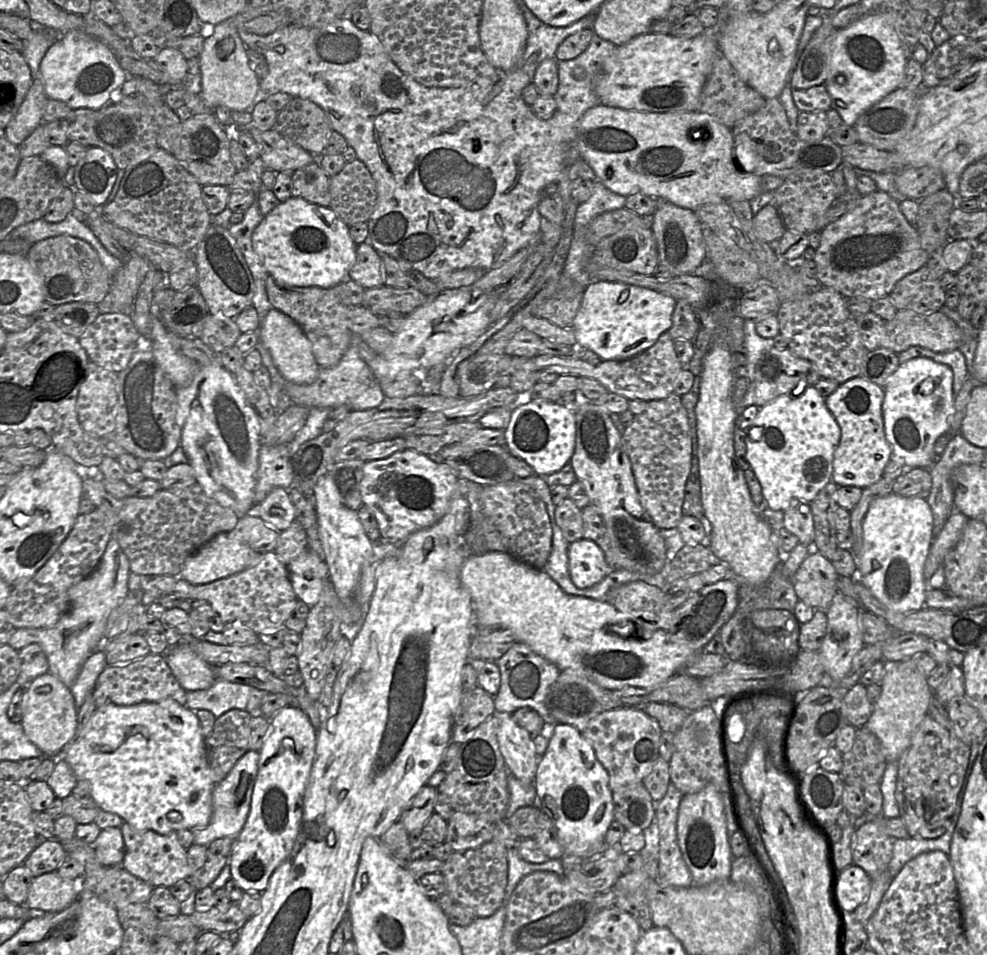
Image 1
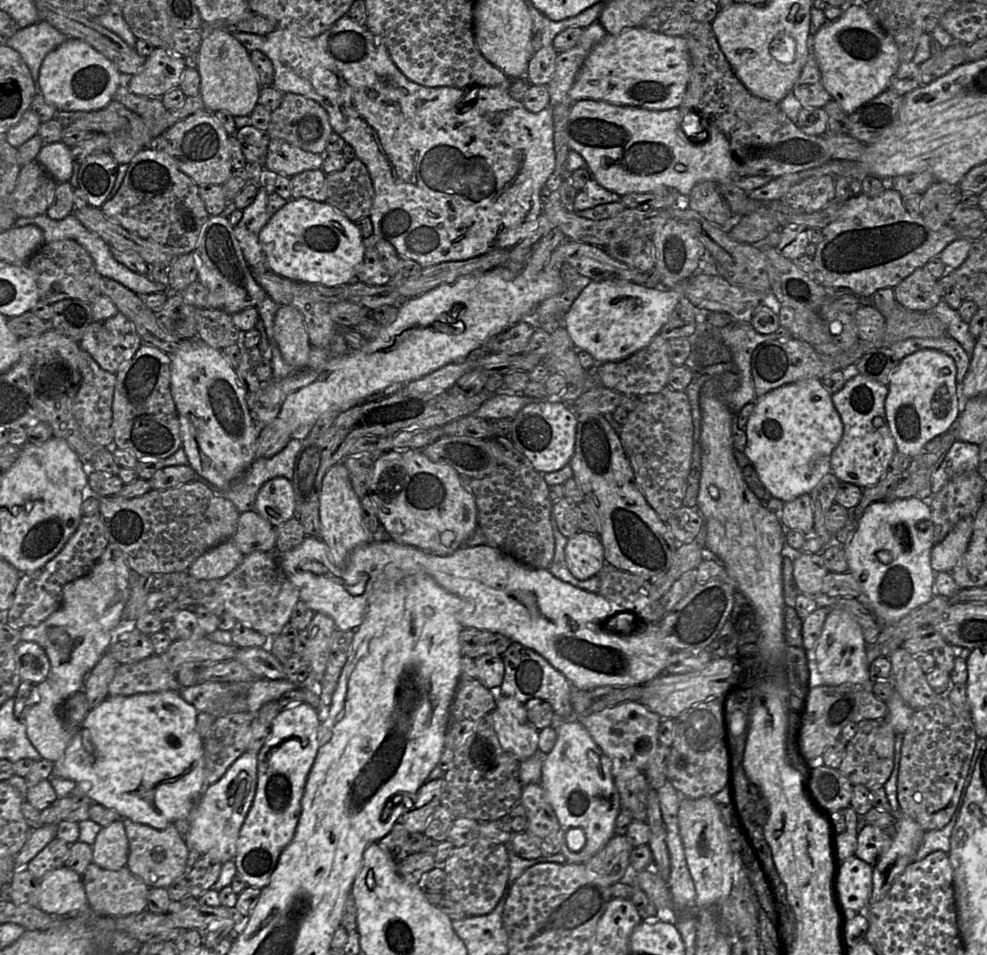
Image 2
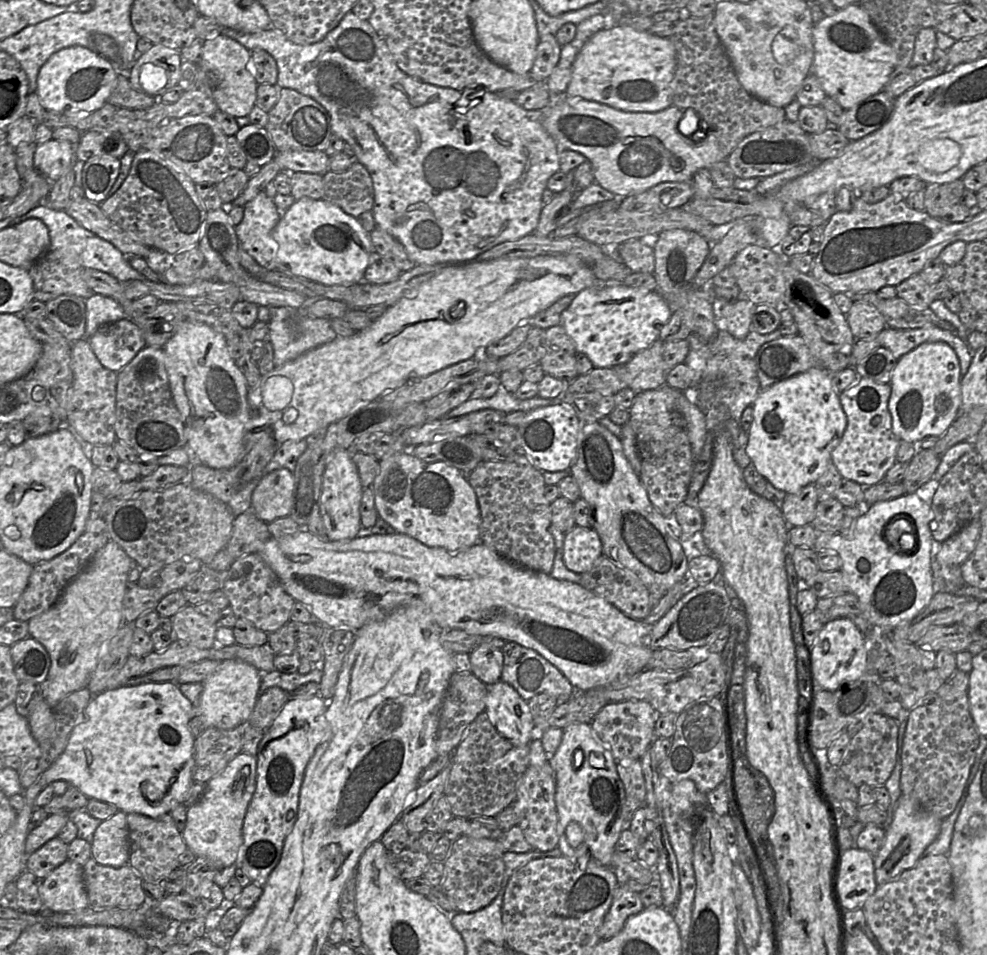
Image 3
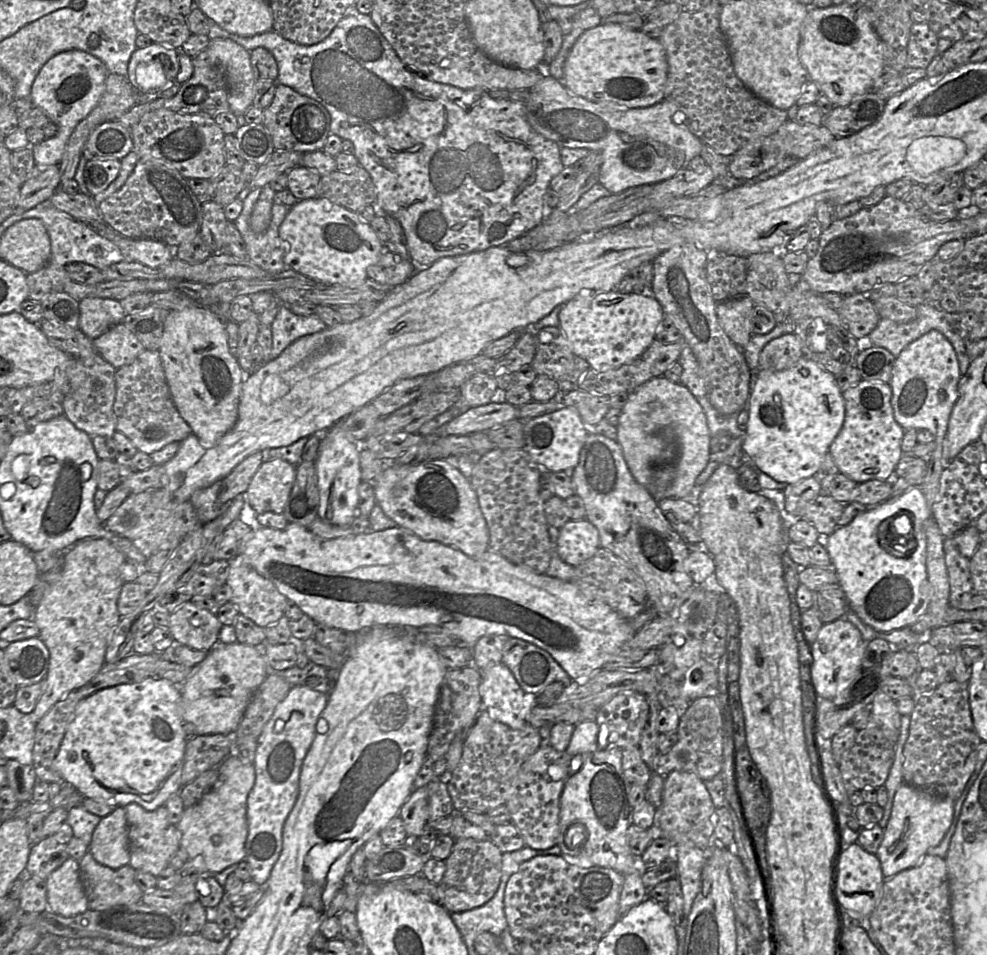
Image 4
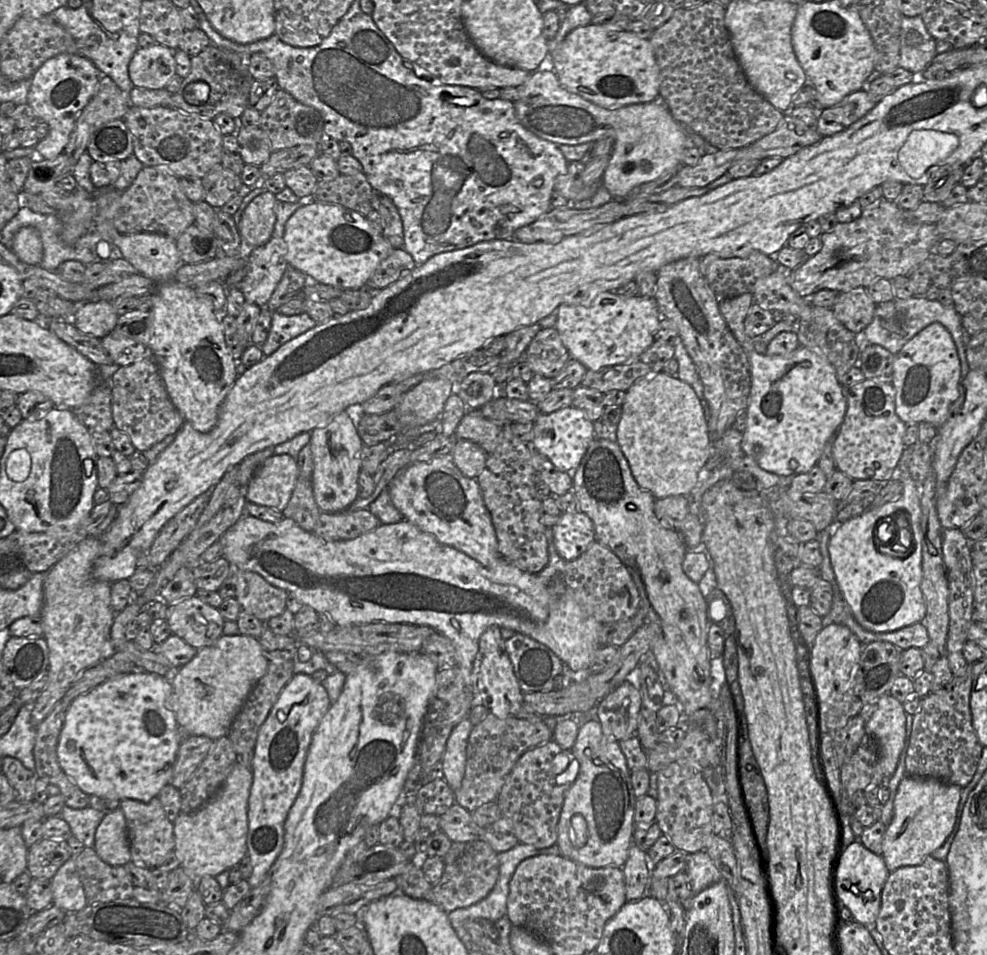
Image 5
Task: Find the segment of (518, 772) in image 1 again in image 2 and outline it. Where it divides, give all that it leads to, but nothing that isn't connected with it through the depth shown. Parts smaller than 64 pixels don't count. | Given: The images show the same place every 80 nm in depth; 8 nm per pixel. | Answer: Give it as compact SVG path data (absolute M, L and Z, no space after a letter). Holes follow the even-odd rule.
M495 691L495 701L495 708L490 713L493 717L494 730L502 748L518 761L526 760L538 749L540 731L529 720L523 703L510 696L497 695L497 691Z

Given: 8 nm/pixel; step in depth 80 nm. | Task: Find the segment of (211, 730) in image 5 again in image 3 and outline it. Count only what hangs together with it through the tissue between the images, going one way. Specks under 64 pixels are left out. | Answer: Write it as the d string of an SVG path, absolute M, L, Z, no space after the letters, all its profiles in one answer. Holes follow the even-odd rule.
M235 659L223 660L217 670L203 682L202 692L195 706L195 712L203 718L206 728L233 729L246 724L260 694L260 684L261 672L253 665Z

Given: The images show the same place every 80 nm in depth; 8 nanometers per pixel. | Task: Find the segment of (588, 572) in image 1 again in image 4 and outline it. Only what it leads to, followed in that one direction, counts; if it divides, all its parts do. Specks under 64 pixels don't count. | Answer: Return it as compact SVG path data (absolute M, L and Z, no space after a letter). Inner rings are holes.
M570 519L559 529L558 555L572 567L593 557L599 548L599 532L587 519L580 521Z

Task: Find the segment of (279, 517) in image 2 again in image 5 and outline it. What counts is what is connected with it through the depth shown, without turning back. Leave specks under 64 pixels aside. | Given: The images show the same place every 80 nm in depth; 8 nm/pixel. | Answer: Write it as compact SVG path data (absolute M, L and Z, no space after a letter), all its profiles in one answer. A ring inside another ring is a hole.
M272 455L259 467L244 489L246 501L283 512L299 478L297 459Z

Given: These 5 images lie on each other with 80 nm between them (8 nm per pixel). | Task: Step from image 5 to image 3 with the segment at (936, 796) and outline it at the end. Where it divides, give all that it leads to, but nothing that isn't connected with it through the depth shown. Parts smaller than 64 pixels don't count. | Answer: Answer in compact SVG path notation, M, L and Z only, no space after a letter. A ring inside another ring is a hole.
M901 794L896 803L893 820L885 831L883 845L874 856L877 884L883 885L912 868L923 856L924 850L937 838L942 821L922 810L910 797Z

